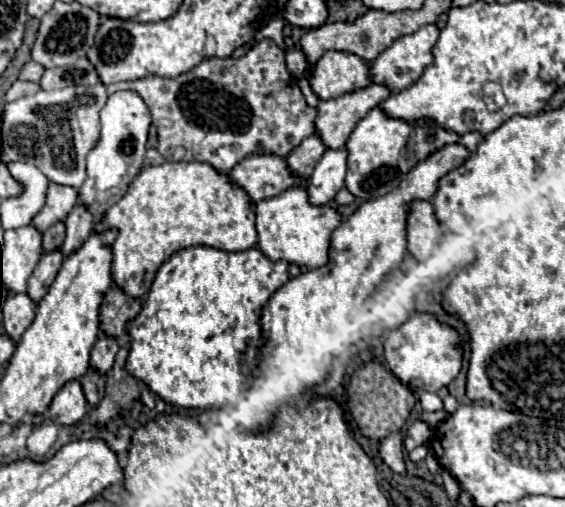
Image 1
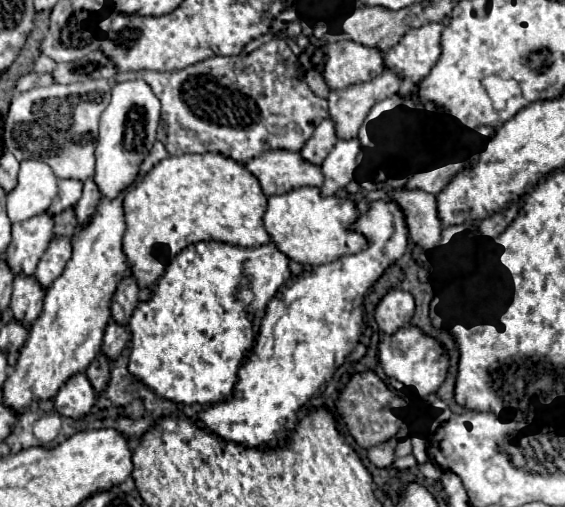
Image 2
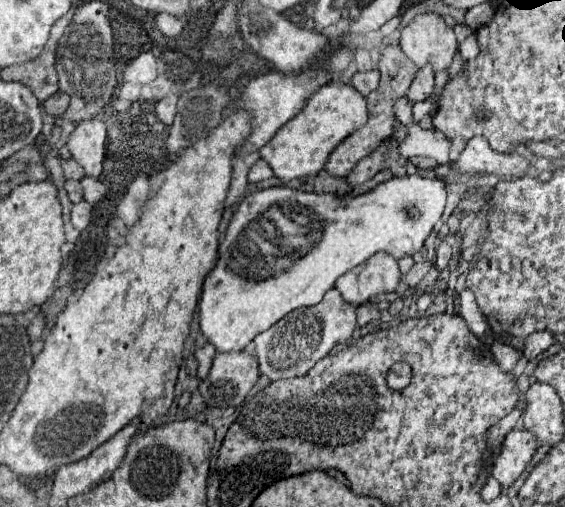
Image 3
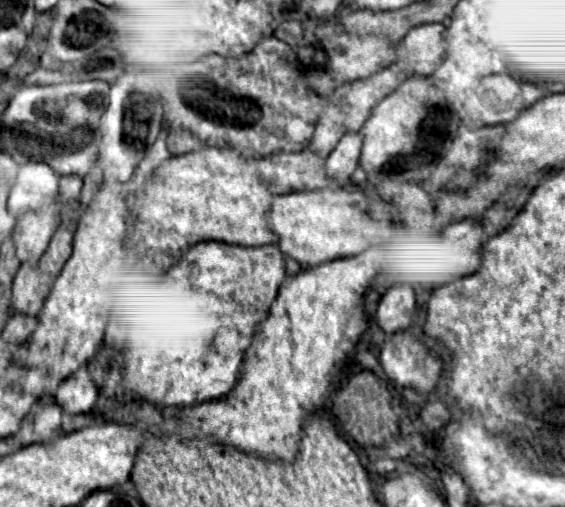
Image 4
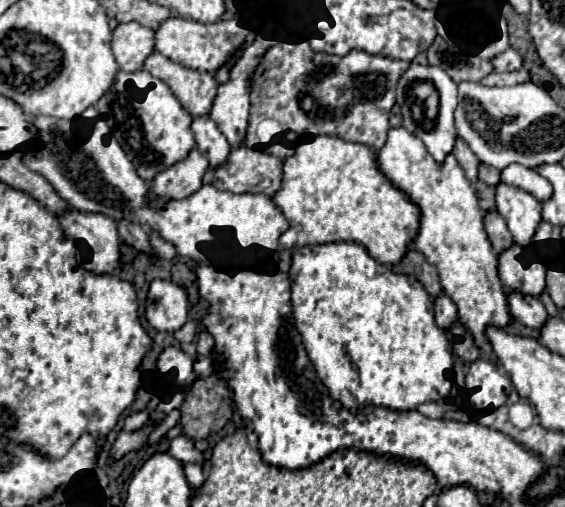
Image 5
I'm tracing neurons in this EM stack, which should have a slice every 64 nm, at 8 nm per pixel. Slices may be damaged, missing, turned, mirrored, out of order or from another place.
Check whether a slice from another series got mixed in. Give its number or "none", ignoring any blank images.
3

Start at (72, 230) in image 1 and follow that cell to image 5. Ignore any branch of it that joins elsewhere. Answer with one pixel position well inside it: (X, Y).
(469, 163)

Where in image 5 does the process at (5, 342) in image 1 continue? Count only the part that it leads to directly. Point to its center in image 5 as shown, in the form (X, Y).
(527, 311)

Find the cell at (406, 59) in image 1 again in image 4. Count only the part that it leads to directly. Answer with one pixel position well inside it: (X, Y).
(422, 51)

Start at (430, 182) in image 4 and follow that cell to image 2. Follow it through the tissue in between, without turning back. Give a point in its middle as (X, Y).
(436, 176)

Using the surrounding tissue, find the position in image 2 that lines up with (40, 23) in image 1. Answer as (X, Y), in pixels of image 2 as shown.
(46, 18)

